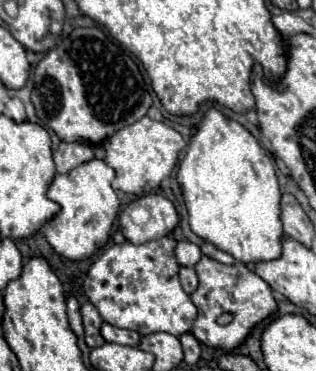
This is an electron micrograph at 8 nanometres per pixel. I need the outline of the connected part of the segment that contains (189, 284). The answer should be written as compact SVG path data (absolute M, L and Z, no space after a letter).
M180 267L180 283L184 287L184 291L190 295L196 291L198 287L198 277L196 277L196 271L192 267Z

